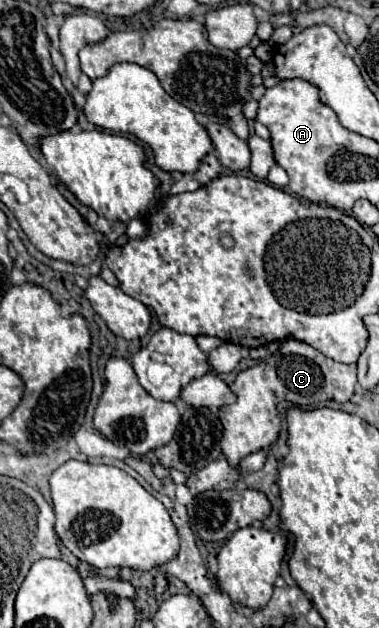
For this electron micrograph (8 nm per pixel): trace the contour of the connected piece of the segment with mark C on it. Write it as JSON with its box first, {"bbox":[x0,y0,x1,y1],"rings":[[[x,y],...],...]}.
{"bbox":[219,338,357,466],"rings":[[[289,338],[283,342],[283,348],[267,360],[243,370],[231,384],[231,392],[237,400],[231,406],[219,408],[219,420],[223,424],[221,450],[231,466],[237,466],[249,454],[267,448],[279,436],[281,422],[275,410],[279,400],[289,400],[293,404],[313,404],[325,400],[347,402],[355,392],[357,384],[355,364],[337,364],[335,360],[323,356],[319,350],[309,344]]]}

